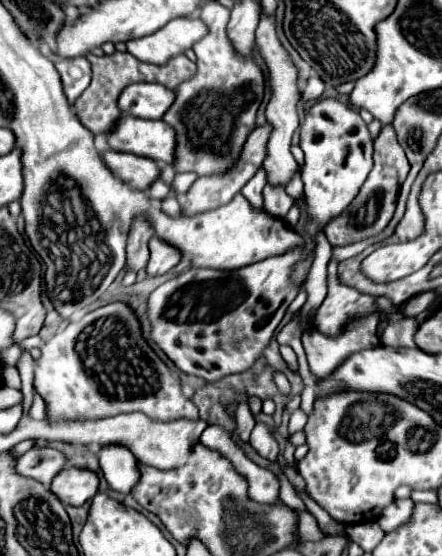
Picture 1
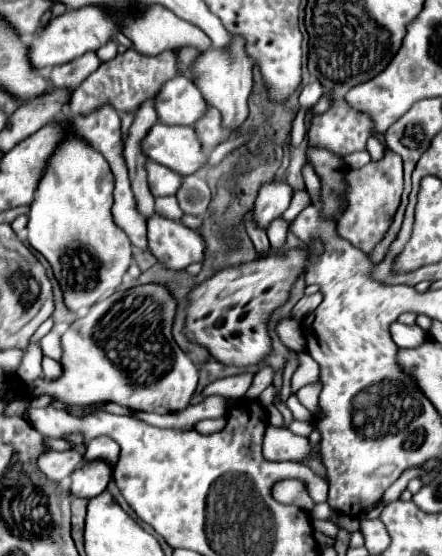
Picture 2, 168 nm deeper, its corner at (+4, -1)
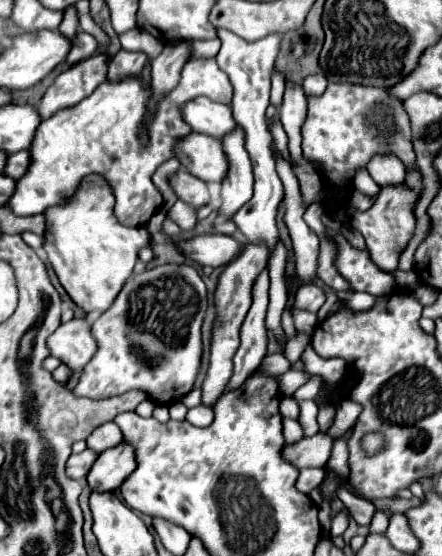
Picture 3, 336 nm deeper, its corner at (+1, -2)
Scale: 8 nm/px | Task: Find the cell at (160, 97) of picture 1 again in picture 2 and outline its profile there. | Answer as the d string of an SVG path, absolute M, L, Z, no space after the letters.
M185 75L171 79L155 95L155 111L165 125L193 125L207 109L207 103L193 81Z

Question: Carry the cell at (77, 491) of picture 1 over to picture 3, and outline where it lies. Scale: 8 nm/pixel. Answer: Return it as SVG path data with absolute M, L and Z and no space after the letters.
M120 442L114 448L104 450L94 462L92 470L86 476L88 486L94 492L112 492L136 470L136 454L134 446L128 442Z

